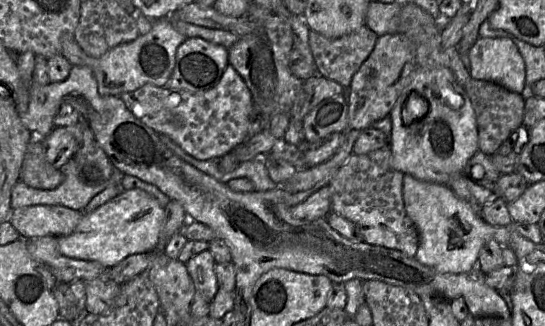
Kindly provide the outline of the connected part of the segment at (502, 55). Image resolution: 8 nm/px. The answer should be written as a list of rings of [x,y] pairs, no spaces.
[[[479,37],[468,50],[470,76],[522,94],[525,63],[517,46],[508,38]]]

